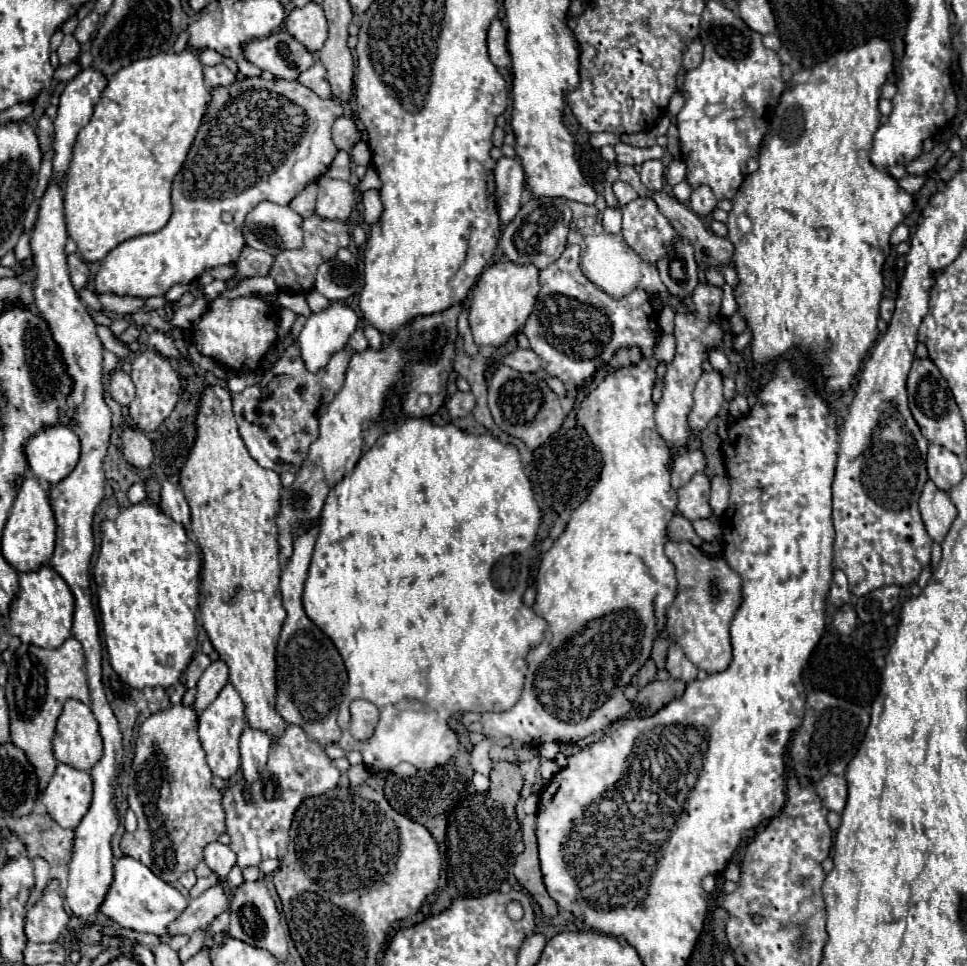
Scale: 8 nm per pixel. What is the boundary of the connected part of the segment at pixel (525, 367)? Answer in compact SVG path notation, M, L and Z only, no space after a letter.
M521 348L507 354L503 364L517 372L537 372L541 366L541 362L539 362L537 354L533 354L533 350L521 350Z

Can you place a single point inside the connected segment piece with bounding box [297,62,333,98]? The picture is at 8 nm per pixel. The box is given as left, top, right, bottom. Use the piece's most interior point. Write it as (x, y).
(315, 78)

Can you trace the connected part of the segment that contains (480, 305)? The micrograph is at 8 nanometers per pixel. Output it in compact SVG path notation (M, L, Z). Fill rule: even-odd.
M497 262L491 268L487 268L481 274L479 282L475 284L469 302L469 326L475 344L479 348L483 346L499 348L509 340L509 336L517 334L533 310L537 290L539 290L539 270L535 266Z

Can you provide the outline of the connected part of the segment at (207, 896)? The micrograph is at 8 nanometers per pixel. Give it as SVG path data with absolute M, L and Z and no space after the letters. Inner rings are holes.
M219 882L211 886L207 892L203 892L199 898L191 900L185 912L169 926L169 934L161 938L161 942L169 942L175 934L191 934L197 930L197 926L209 924L213 918L217 918L221 912L229 908L229 894L225 890L225 882Z

